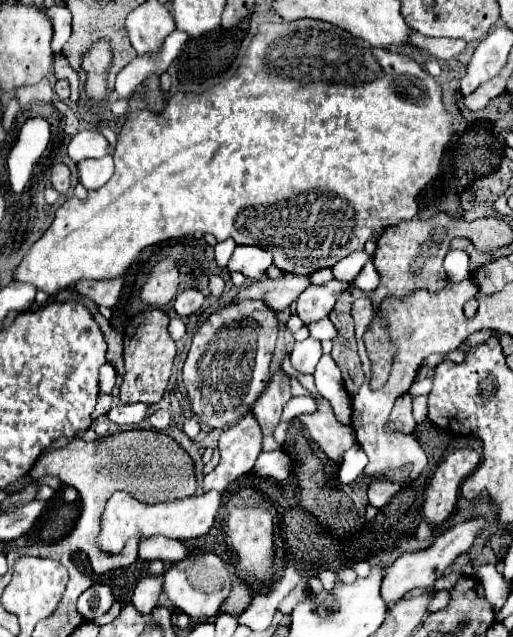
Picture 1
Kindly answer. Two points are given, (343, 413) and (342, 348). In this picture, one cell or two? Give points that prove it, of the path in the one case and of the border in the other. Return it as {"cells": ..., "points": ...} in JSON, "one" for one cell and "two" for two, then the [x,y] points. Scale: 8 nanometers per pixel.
{"cells":"two","points":[[331,354],[337,365],[341,368],[345,387],[349,395],[352,396]]}

